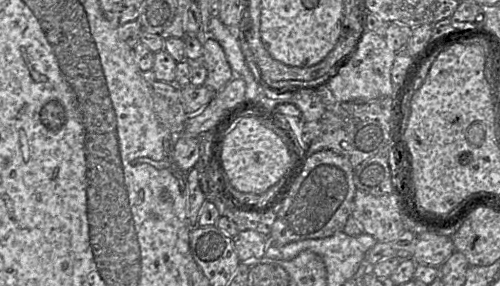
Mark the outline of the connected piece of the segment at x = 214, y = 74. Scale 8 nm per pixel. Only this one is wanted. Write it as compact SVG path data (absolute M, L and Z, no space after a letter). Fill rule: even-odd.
M208 39L202 47L202 60L207 69L204 86L214 92L220 91L233 79L233 71L219 43Z

